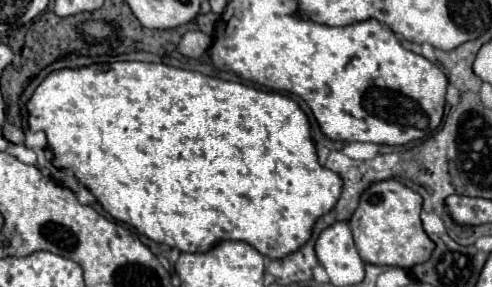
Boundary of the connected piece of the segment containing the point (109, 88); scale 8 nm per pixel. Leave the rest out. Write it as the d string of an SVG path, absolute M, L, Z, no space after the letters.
M116 62L110 68L88 66L78 70L56 70L52 72L32 94L28 102L30 110L30 130L44 130L48 136L50 150L54 152L54 164L58 168L70 168L78 182L84 184L102 208L124 224L134 226L140 234L148 236L158 244L166 244L170 248L178 248L180 252L208 252L216 244L224 240L240 240L254 246L262 256L270 260L286 258L292 252L298 252L312 236L312 228L316 220L328 214L342 192L342 180L336 172L320 166L316 146L310 138L310 122L308 116L300 110L300 106L287 94L278 91L264 91L252 86L244 86L240 82L228 82L222 78L204 76L200 72L180 70L166 64L146 64L146 62Z

